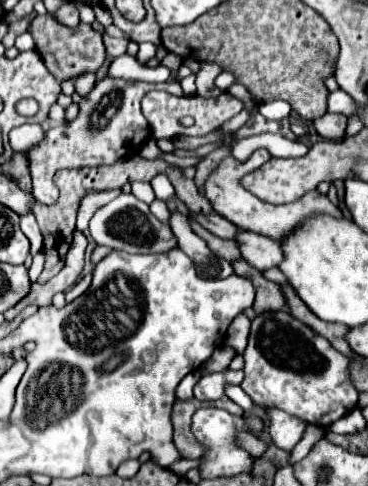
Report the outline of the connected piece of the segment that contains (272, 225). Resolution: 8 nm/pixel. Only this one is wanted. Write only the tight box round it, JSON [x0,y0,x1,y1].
[203,149,341,241]

